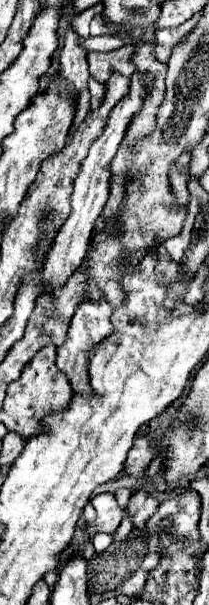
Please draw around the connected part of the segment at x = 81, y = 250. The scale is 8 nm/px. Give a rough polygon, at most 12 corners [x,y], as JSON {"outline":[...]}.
{"outline":[[132,75],[72,191],[72,213],[44,263],[44,287],[62,287],[88,251],[110,193],[114,159],[152,75]]}

